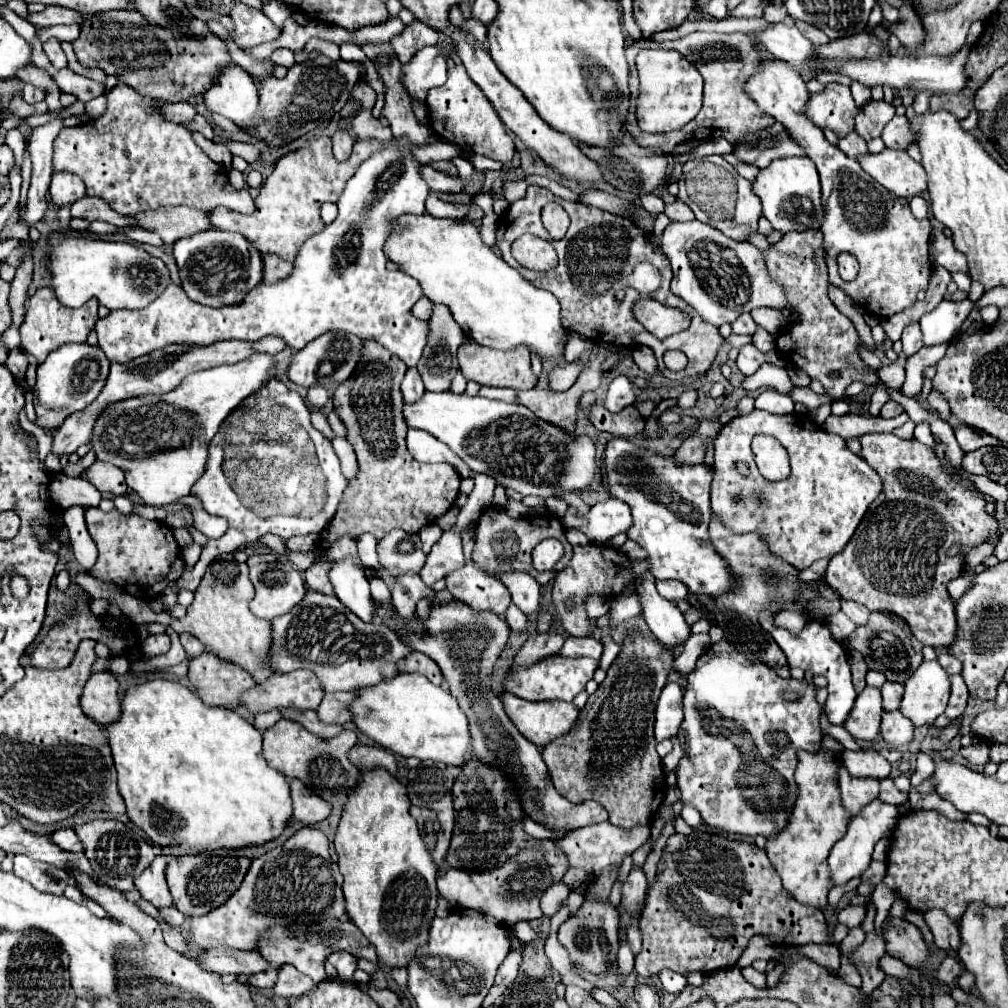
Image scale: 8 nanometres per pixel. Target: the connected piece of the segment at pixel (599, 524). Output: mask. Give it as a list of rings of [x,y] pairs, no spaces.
[[[608,498],[590,508],[586,518],[578,518],[572,508],[562,516],[562,522],[566,528],[578,528],[586,532],[590,542],[604,544],[610,536],[626,532],[632,526],[630,508],[626,502],[618,498]]]

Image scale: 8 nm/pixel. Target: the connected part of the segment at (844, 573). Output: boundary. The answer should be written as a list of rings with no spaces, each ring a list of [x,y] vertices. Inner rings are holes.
[[[866,434],[860,438],[862,458],[884,478],[882,494],[870,504],[866,518],[862,518],[858,530],[846,544],[846,548],[836,554],[824,574],[824,582],[840,594],[844,600],[864,604],[870,612],[890,612],[900,616],[912,630],[912,634],[926,646],[950,648],[956,640],[956,604],[948,594],[946,584],[962,574],[966,568],[966,556],[948,556],[952,544],[960,544],[960,552],[976,548],[982,542],[998,536],[998,522],[990,516],[984,506],[982,494],[962,488],[956,480],[946,476],[940,462],[930,446],[918,440],[902,440],[896,434]]]

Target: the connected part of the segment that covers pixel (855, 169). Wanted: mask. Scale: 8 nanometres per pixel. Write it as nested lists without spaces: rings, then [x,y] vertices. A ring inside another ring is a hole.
[[[754,34],[750,36],[760,62],[756,72],[744,84],[744,92],[758,104],[760,110],[784,124],[786,130],[790,130],[794,138],[802,142],[808,158],[816,164],[820,174],[824,204],[824,222],[820,230],[824,234],[830,282],[876,318],[888,318],[910,308],[916,302],[918,292],[926,292],[930,284],[930,220],[916,220],[906,198],[898,198],[874,182],[874,178],[870,178],[856,160],[850,160],[842,150],[832,146],[824,138],[824,132],[804,118],[802,106],[806,106],[806,98],[810,98],[806,82],[788,62],[770,54],[762,42],[754,38]],[[842,252],[854,254],[860,264],[858,278],[852,282],[844,282],[840,276],[836,276],[836,258]]]

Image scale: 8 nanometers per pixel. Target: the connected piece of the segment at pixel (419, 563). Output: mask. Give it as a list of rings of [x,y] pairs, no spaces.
[[[390,530],[382,542],[378,542],[380,564],[392,574],[418,574],[426,562],[418,534],[406,534],[404,530]]]

